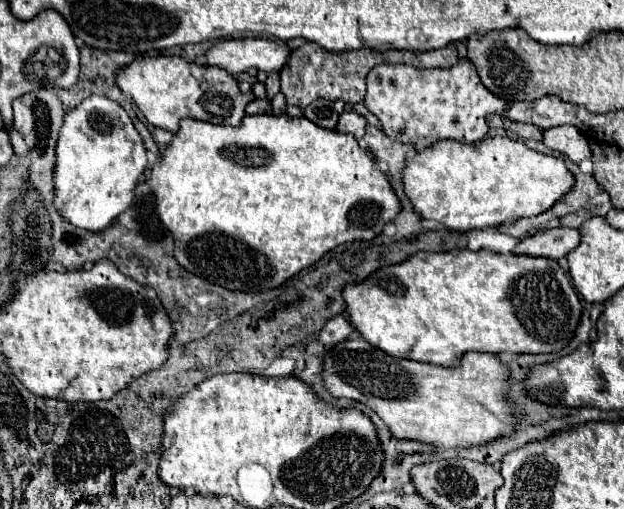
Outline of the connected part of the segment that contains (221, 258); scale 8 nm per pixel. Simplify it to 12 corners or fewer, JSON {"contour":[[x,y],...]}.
{"contour":[[339,115],[183,119],[151,167],[175,261],[283,285],[399,199]]}

